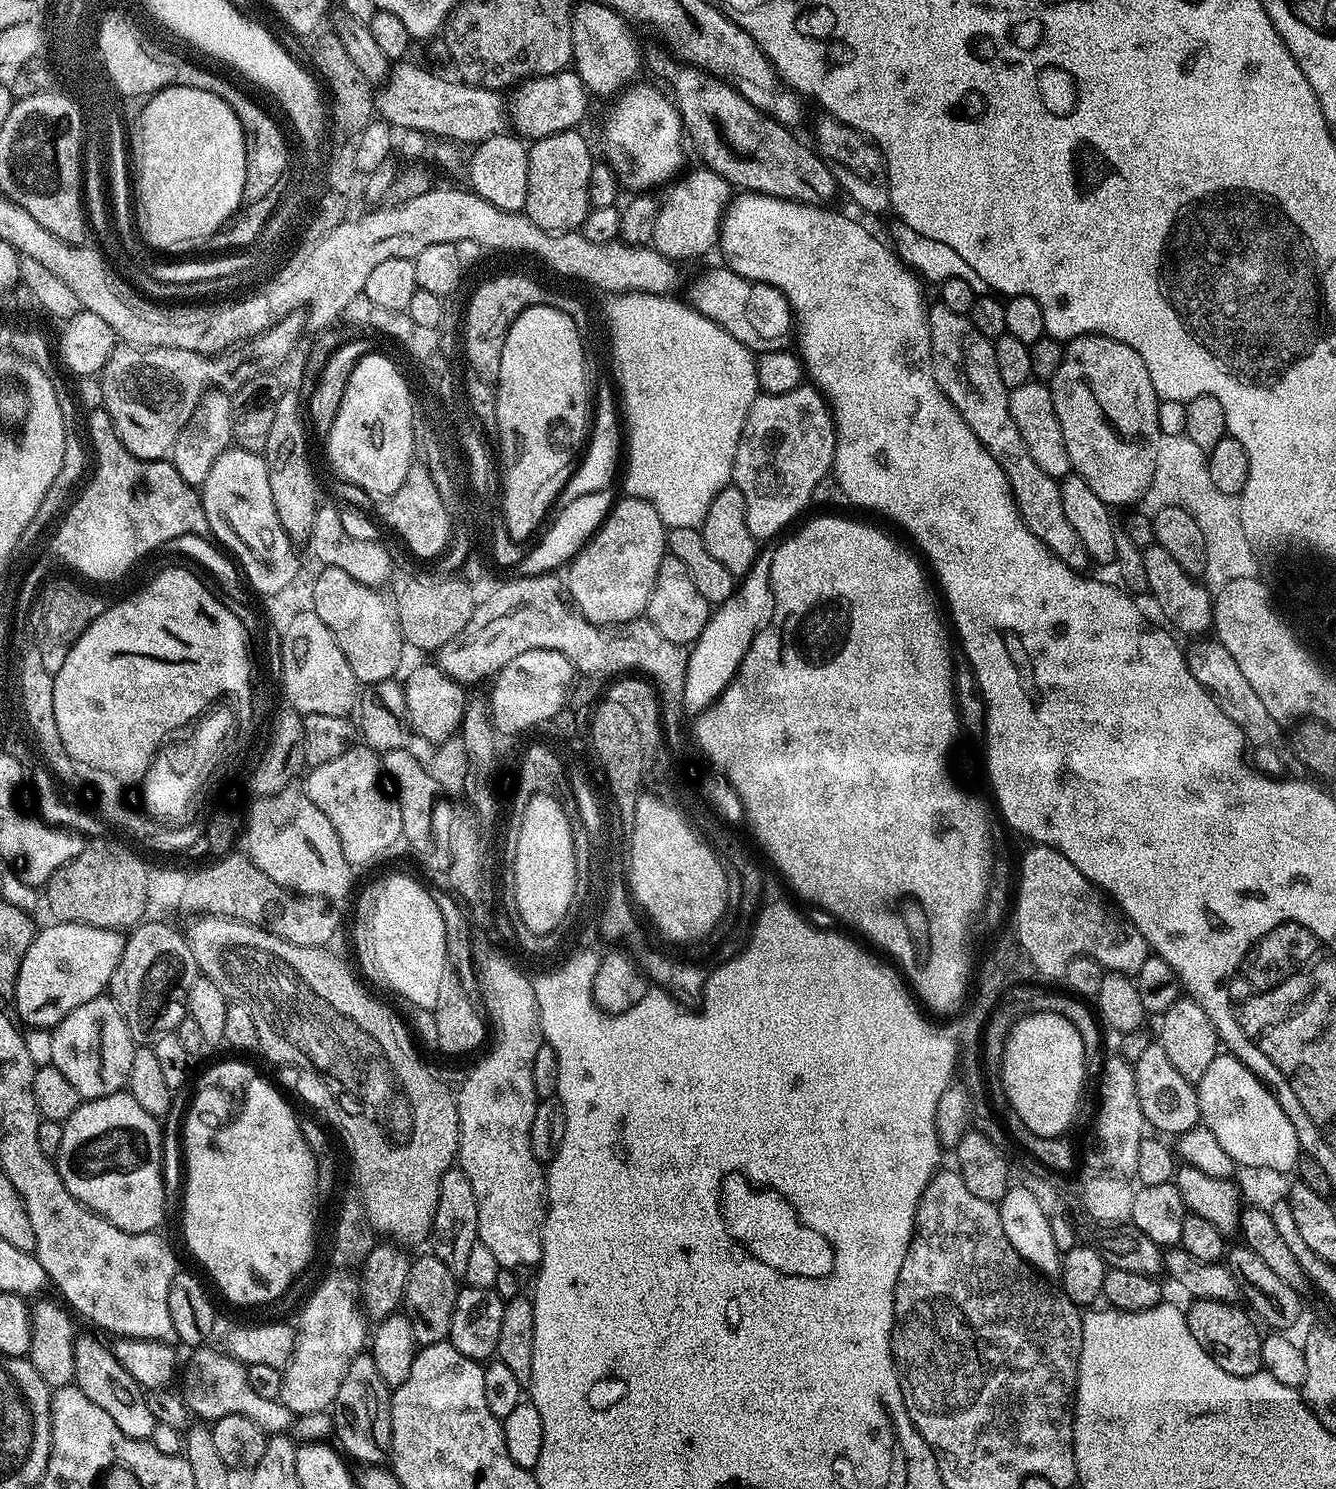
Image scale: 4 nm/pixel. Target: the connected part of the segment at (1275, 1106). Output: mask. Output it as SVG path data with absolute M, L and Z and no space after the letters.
M1217 1054L1196 1085L1196 1093L1203 1127L1218 1138L1222 1150L1237 1166L1266 1166L1285 1174L1297 1167L1302 1149L1290 1118L1286 1118L1271 1088L1237 1056Z

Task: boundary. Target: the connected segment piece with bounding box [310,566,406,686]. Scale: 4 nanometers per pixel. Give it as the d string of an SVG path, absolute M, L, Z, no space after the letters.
M327 566L319 570L312 584L311 611L322 618L326 630L334 634L334 642L338 642L338 650L346 654L346 662L350 662L350 670L354 670L357 681L367 686L393 679L406 649L393 605L382 594L373 594L360 582L354 582L344 570Z

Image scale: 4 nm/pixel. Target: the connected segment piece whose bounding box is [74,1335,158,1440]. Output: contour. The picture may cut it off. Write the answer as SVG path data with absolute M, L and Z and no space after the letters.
M77 1335L74 1339L74 1383L90 1402L94 1402L94 1406L102 1406L102 1410L118 1422L122 1434L135 1440L151 1437L158 1421L150 1412L145 1389L123 1368L115 1351L111 1347L108 1349L96 1336Z

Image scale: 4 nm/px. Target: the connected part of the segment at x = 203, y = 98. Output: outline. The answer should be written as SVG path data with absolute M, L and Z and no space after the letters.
M174 85L172 87L163 88L156 93L152 99L151 107L145 113L142 132L144 133L144 152L136 156L138 163L138 174L134 176L134 204L138 209L140 207L140 216L138 220L138 228L142 233L142 239L148 248L159 250L165 248L166 251L172 252L179 248L180 244L192 244L195 240L204 242L208 236L213 235L220 229L224 228L229 221L236 215L242 207L242 199L244 197L244 182L246 180L244 150L244 131L242 130L238 118L234 114L234 110L230 110L228 100L221 97L221 93L211 92L210 90L198 90L190 86Z

